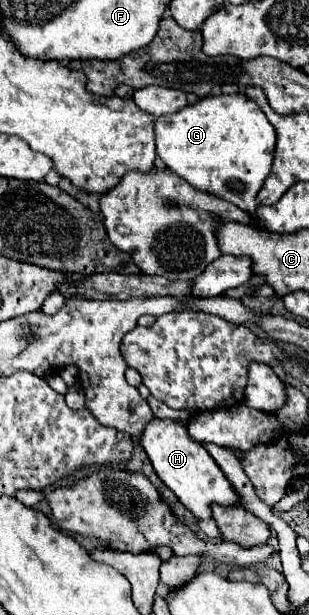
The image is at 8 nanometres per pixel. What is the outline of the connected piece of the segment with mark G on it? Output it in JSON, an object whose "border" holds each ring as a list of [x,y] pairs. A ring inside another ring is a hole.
{"border":[[[245,94],[207,96],[169,118],[157,118],[155,142],[157,156],[179,178],[253,214],[257,192],[271,172],[275,130],[251,98]]]}

